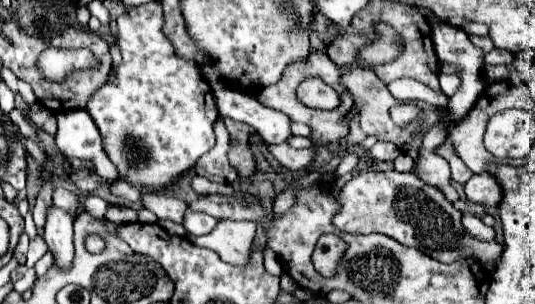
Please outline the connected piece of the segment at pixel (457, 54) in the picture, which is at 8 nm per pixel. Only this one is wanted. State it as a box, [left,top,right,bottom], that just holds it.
[431,22,487,118]

